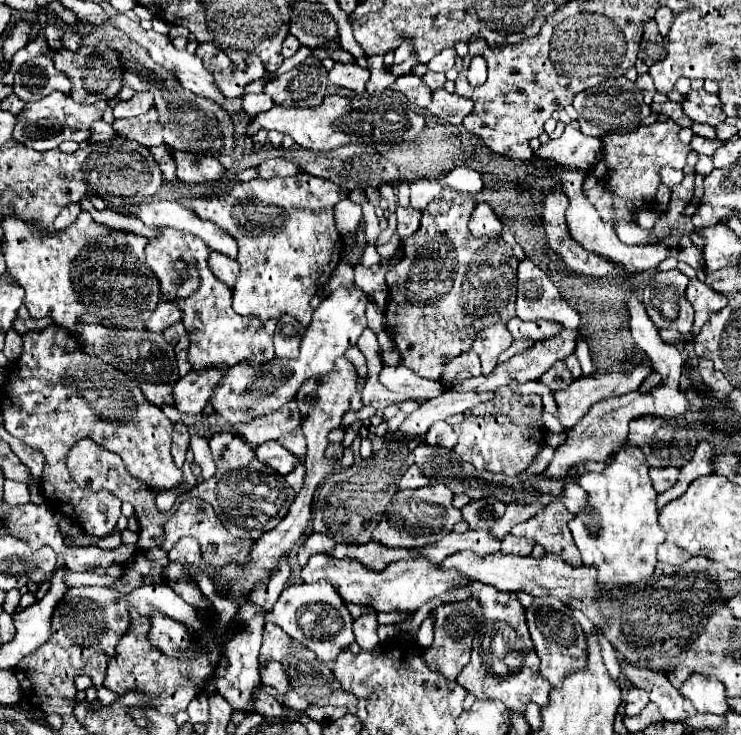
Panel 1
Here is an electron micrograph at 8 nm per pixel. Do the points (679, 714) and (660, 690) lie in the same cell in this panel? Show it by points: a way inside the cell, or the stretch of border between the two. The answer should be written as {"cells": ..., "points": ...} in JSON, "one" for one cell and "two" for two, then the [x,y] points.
{"cells":"one","points":[[674,713]]}

